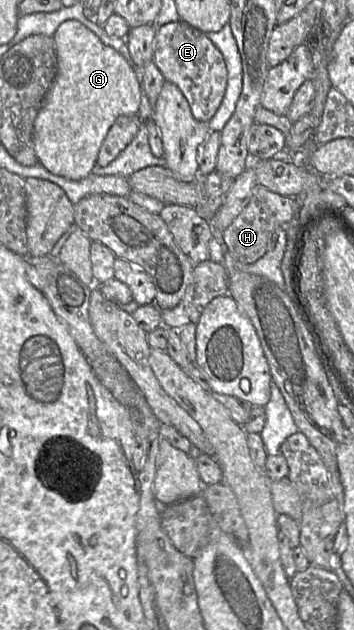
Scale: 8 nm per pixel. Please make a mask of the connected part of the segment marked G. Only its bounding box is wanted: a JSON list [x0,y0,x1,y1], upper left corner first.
[34,21,141,181]

